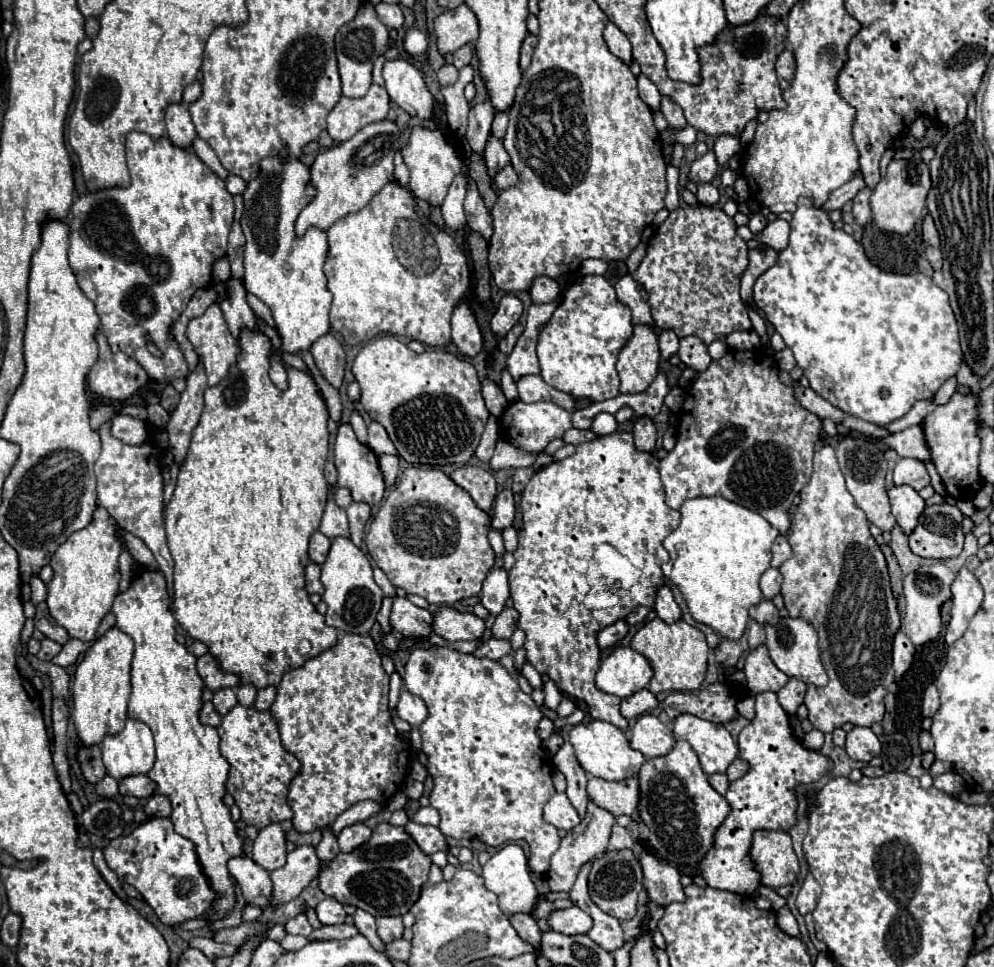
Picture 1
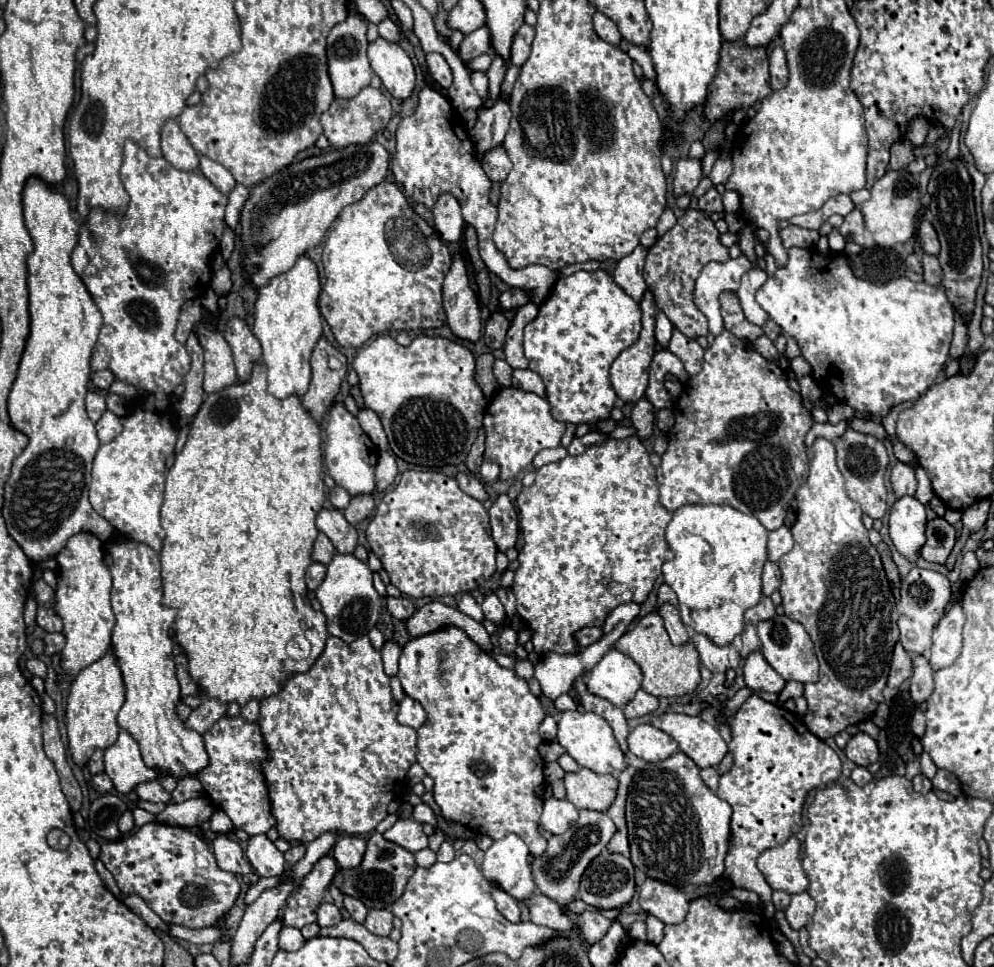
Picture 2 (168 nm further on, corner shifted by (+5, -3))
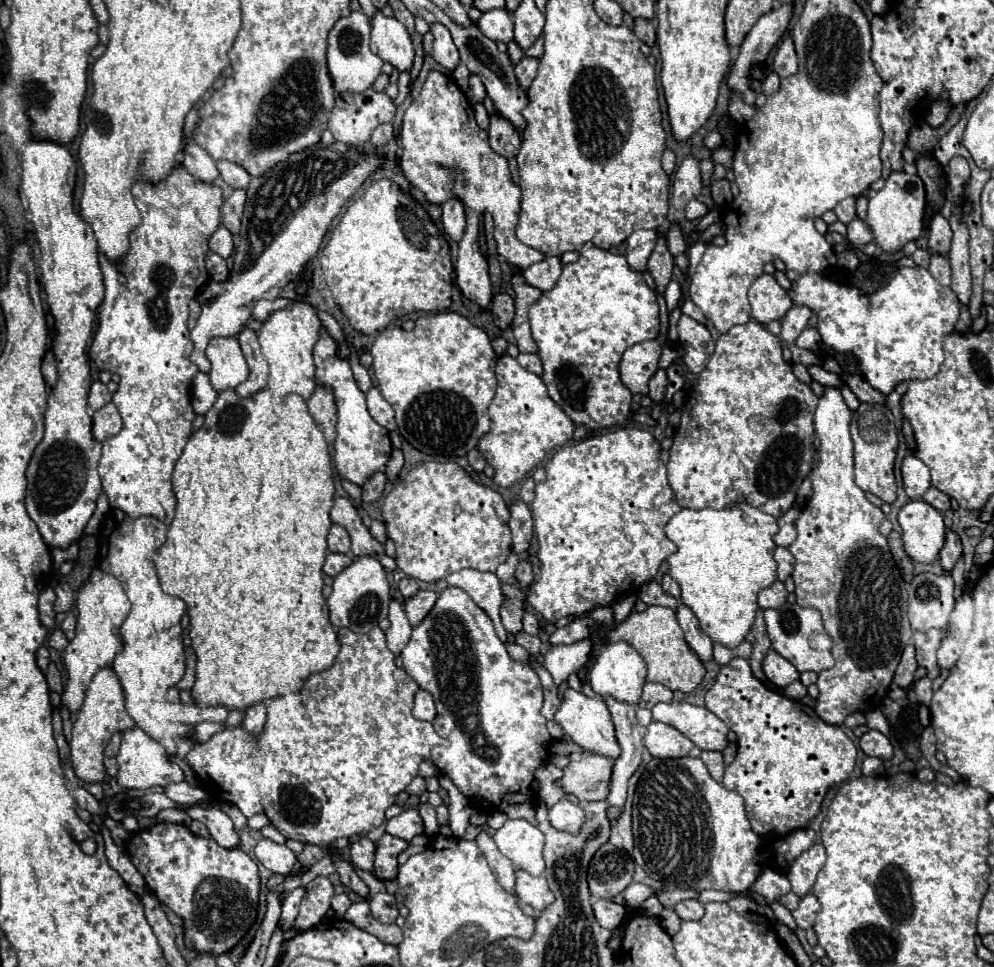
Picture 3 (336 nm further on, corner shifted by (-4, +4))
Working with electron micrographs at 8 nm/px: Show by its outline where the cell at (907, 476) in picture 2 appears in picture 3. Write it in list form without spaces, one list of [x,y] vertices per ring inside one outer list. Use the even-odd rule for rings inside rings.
[[[908,454],[902,460],[902,480],[904,480],[904,492],[910,500],[922,498],[924,492],[930,488],[930,470],[922,460]]]

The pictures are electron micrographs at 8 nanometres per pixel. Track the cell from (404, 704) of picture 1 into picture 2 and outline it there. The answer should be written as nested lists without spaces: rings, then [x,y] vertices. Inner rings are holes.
[[[405,697],[405,699],[399,703],[397,721],[399,721],[401,725],[419,729],[419,727],[425,723],[425,711],[423,711],[423,707],[421,707],[417,701],[413,701],[411,697]]]

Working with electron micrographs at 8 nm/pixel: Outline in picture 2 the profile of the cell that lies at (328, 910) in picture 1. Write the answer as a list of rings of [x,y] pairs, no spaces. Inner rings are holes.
[[[323,903],[317,909],[317,925],[319,927],[329,927],[341,921],[341,911],[333,903]]]

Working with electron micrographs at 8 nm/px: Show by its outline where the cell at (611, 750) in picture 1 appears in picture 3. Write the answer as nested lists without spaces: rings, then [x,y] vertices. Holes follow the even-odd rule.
[[[568,688],[564,692],[564,698],[562,698],[562,704],[560,708],[556,710],[554,714],[554,720],[564,728],[564,732],[578,744],[582,746],[586,752],[594,752],[594,754],[600,754],[600,756],[608,756],[608,758],[618,758],[620,754],[620,746],[616,742],[616,736],[614,736],[614,724],[610,720],[610,712],[606,708],[606,702],[602,698],[590,698],[578,690],[572,690]]]

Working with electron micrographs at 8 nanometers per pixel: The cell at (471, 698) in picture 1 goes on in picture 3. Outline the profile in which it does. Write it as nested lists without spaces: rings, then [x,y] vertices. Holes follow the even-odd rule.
[[[448,586],[440,592],[434,608],[412,630],[410,642],[402,650],[402,658],[404,670],[422,690],[432,694],[438,708],[438,716],[432,726],[440,738],[448,740],[448,744],[432,748],[432,762],[448,774],[458,790],[472,802],[490,806],[490,810],[502,810],[508,818],[526,818],[536,824],[536,810],[532,804],[534,792],[530,782],[536,768],[548,758],[552,736],[546,730],[546,718],[540,714],[542,686],[534,668],[510,658],[504,642],[496,636],[488,614],[456,586]]]

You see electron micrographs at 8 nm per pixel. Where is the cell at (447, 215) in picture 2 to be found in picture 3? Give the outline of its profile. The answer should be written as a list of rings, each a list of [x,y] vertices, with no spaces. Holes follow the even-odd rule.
[[[452,198],[452,200],[448,200],[448,202],[442,204],[442,226],[444,226],[444,232],[454,242],[460,242],[460,238],[464,234],[466,218],[464,218],[462,202],[458,198]]]

